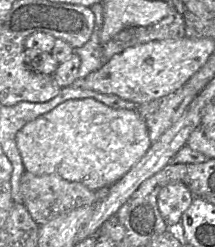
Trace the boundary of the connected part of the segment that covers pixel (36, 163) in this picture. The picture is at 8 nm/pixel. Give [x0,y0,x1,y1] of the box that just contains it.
[16,98,151,190]

